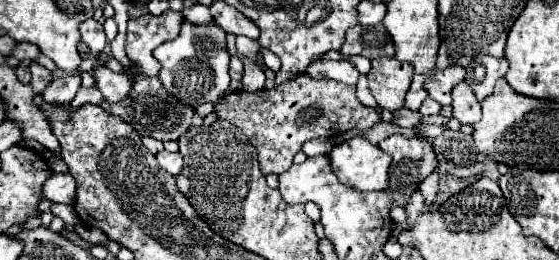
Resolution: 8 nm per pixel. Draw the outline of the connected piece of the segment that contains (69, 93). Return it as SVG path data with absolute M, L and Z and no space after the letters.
M63 76L63 78L55 78L49 88L43 92L45 102L49 104L71 104L71 100L75 98L79 90L79 76Z

